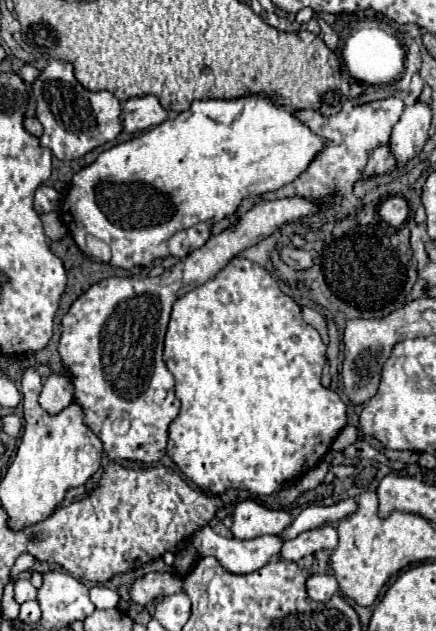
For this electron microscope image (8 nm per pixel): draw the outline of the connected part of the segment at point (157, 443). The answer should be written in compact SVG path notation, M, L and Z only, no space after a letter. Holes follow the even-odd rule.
M282 198L254 204L232 228L212 236L202 248L188 254L162 276L142 280L106 278L86 290L70 306L62 320L58 352L72 372L76 400L84 408L84 422L102 440L104 454L108 454L112 462L136 460L142 464L156 464L166 454L168 424L180 410L180 400L174 396L174 376L162 360L172 304L192 288L216 276L240 250L316 210L318 204L306 198ZM114 420L130 420L130 428L120 432L114 428Z

